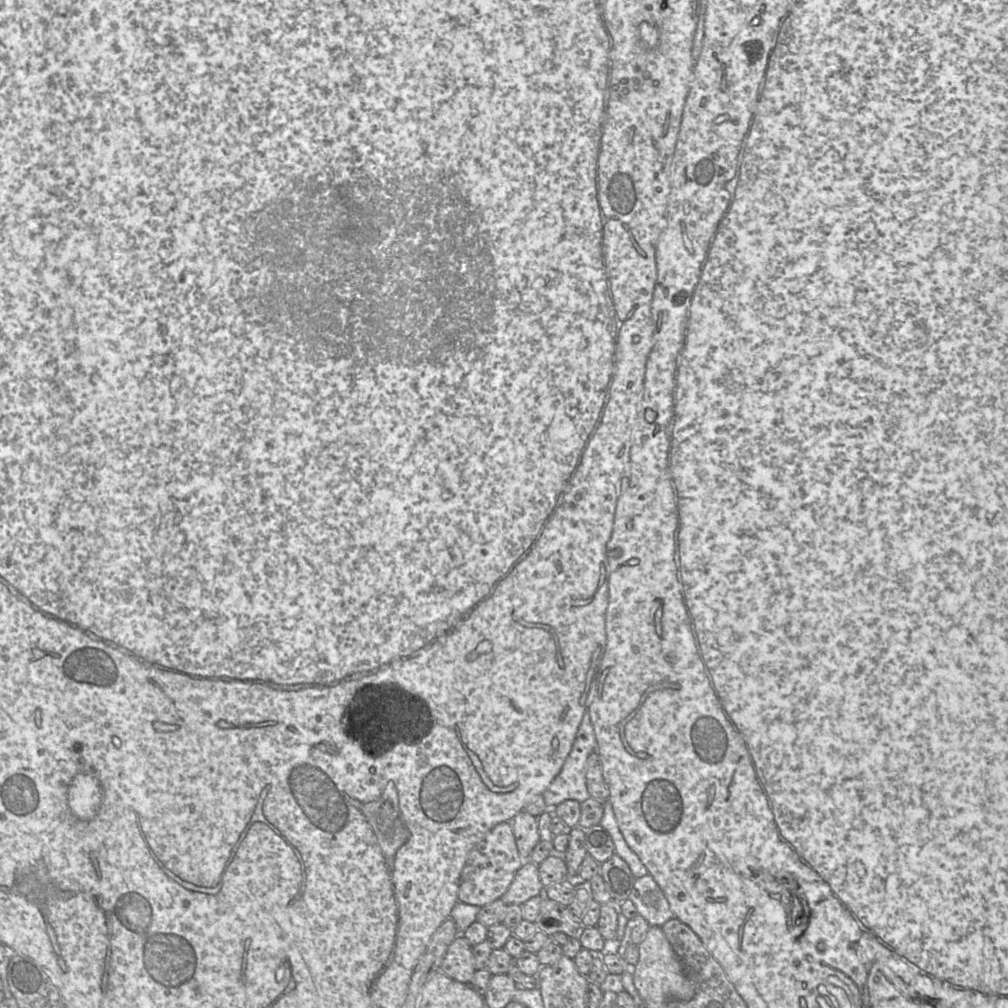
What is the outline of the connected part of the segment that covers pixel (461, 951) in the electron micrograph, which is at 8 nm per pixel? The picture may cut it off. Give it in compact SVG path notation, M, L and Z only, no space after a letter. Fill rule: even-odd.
M457 935L449 945L440 965L440 971L448 977L469 984L475 973L472 946L463 935Z

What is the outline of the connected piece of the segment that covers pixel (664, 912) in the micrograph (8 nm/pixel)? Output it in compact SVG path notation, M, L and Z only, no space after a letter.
M650 874L635 879L628 899L651 926L661 927L675 917L663 891Z

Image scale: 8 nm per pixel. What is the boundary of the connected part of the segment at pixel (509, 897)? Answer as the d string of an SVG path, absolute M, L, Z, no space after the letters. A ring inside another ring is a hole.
M532 861L523 862L507 891L500 898L506 905L522 905L544 892L545 887L539 877L538 865Z

